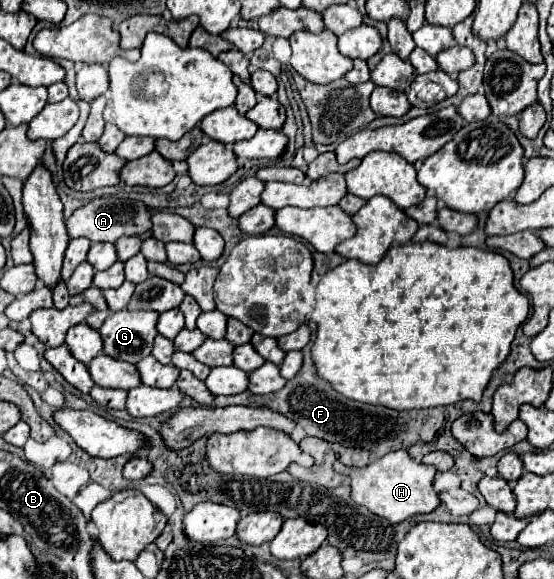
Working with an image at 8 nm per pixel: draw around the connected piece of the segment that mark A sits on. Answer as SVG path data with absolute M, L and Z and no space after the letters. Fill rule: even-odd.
M95 198L89 204L77 208L65 222L69 238L89 238L91 242L115 242L121 236L139 236L149 230L149 208L135 200L125 198Z

